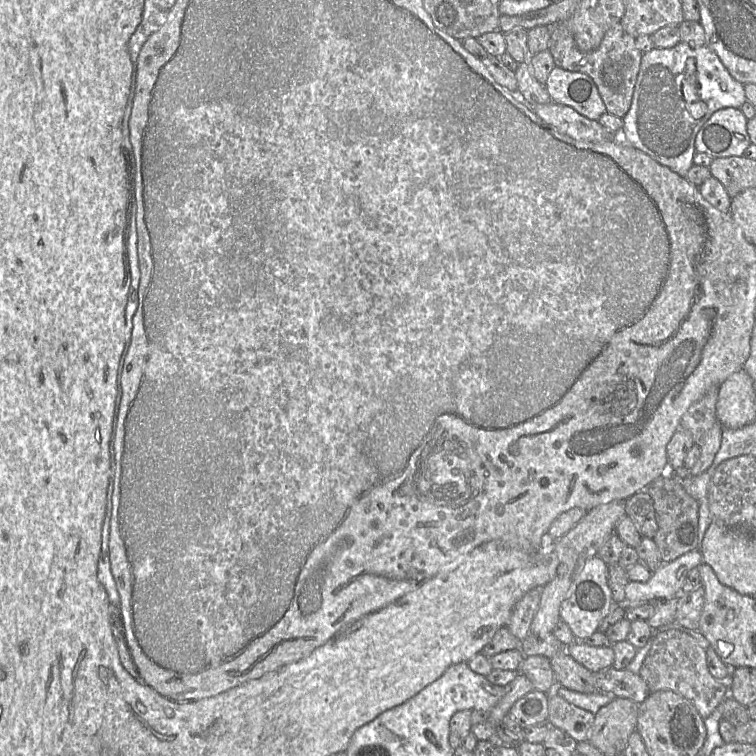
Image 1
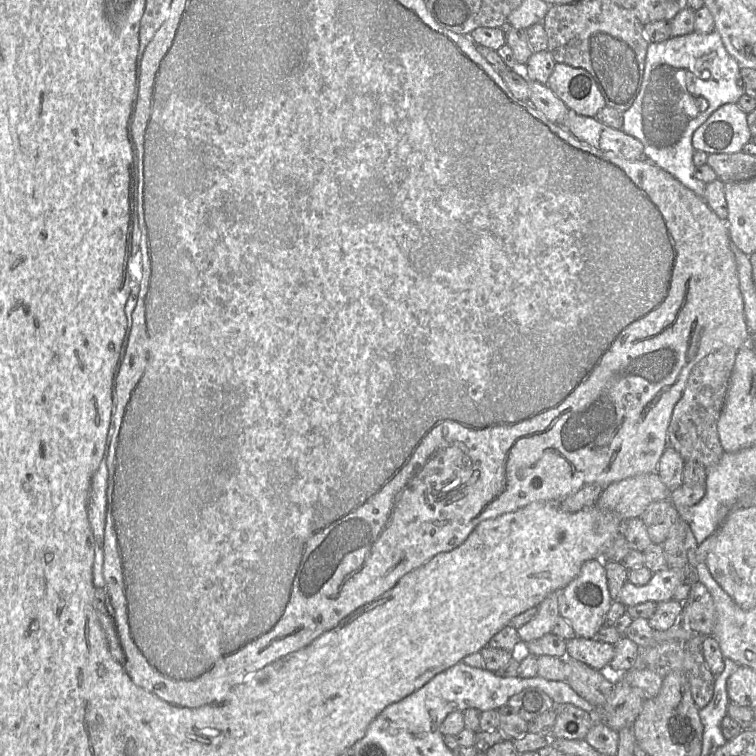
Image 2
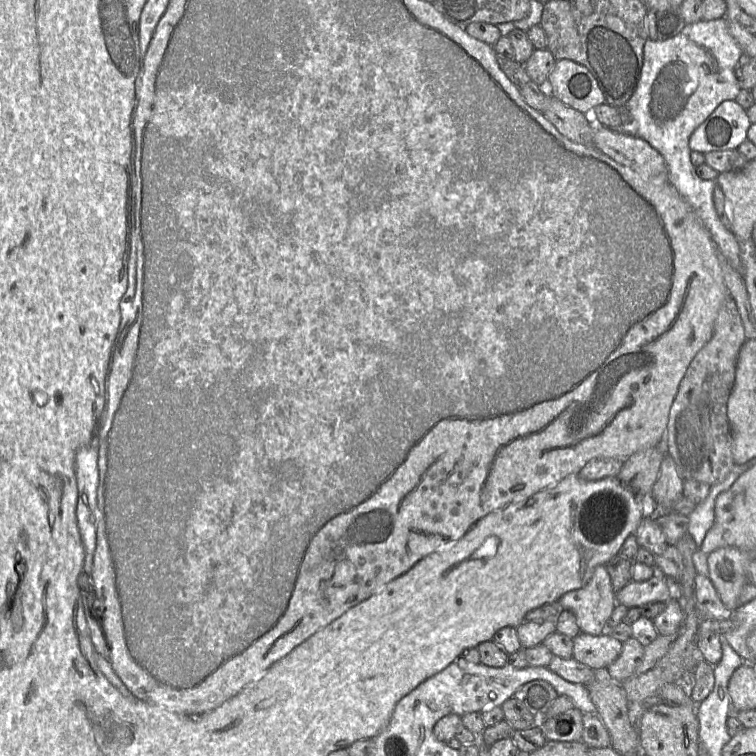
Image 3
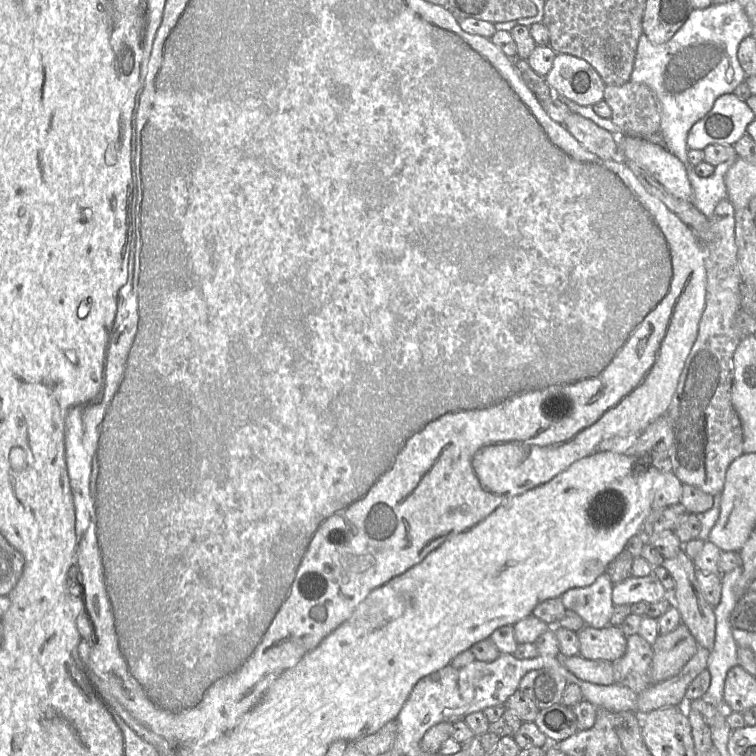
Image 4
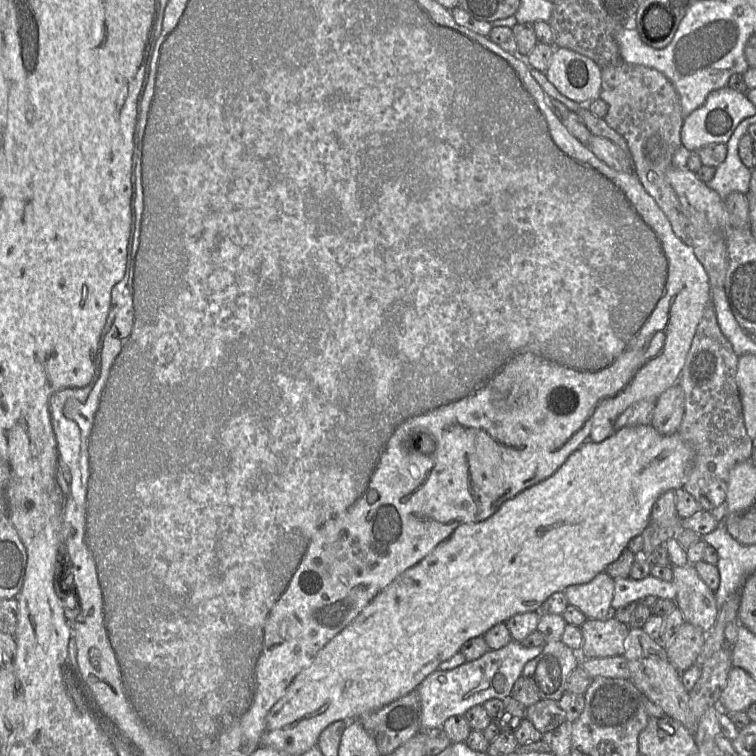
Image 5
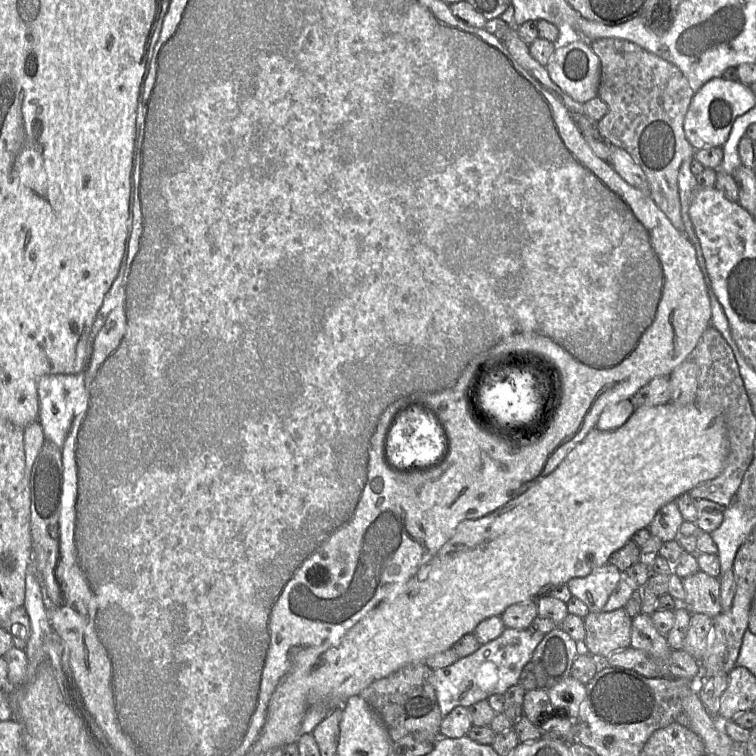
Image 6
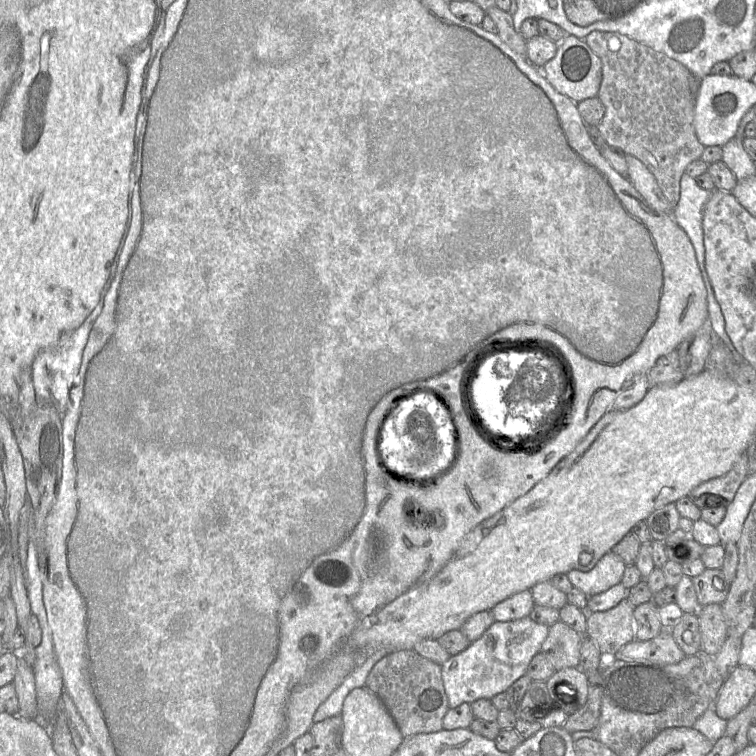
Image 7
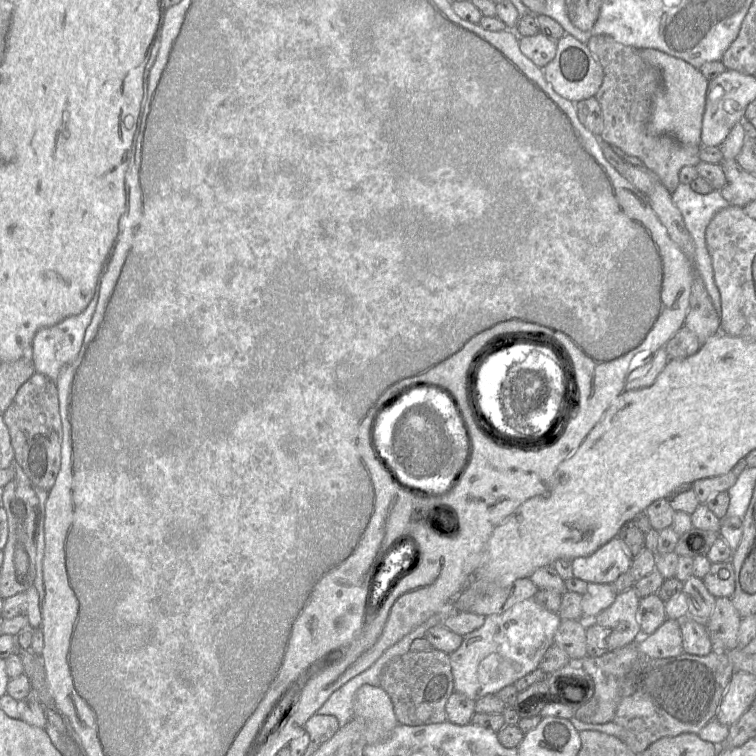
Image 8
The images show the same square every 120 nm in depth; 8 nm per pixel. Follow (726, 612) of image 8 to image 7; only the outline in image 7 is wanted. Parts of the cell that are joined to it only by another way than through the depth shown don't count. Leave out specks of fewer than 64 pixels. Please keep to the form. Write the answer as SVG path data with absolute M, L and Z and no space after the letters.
M706 605L701 608L697 617L701 633L701 651L709 655L717 654L728 637L722 605Z

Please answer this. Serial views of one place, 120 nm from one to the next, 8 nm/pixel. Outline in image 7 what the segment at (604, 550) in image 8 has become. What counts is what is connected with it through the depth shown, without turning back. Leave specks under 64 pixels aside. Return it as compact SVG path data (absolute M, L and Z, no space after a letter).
M609 551L600 558L590 571L571 570L567 576L573 587L580 589L587 597L590 597L619 584L625 568L626 565L622 559Z

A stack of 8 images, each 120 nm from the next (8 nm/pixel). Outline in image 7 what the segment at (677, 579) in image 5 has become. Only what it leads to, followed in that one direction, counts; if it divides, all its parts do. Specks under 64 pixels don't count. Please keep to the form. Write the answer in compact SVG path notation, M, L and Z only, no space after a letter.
M708 569L698 576L691 577L699 604L722 604L728 595L730 583L722 569Z

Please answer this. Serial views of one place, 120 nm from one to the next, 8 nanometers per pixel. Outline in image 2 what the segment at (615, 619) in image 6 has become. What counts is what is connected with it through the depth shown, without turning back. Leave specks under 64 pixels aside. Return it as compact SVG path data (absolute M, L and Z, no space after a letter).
M575 637L567 641L566 657L585 663L596 670L607 670L615 656L615 645Z

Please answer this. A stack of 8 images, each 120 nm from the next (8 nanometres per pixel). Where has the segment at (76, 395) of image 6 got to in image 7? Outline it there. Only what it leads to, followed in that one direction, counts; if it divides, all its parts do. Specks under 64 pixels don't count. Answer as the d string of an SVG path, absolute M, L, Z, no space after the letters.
M100 300L81 326L73 332L62 336L56 346L41 350L35 357L31 369L37 405L52 404L60 415L68 408L71 402L71 391L76 384L77 374L80 380L80 364L84 348L102 304L103 302Z

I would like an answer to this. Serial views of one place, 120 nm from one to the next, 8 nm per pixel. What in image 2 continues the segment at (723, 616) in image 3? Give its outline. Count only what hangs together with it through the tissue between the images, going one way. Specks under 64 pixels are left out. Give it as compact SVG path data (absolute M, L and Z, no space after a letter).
M699 581L692 585L680 616L680 623L691 631L712 635L716 623L716 610L711 594Z

